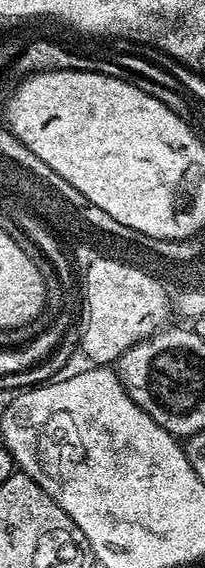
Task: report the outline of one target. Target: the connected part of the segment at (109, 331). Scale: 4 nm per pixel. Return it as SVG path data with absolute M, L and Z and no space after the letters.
M98 256L97 259L84 270L86 276L86 311L84 307L84 320L82 329L82 353L87 357L87 362L98 367L106 367L117 362L137 341L143 341L151 333L158 332L167 324L172 316L172 297L166 294L166 289L161 280L151 273L146 273L136 266L124 262L114 261L112 258Z

